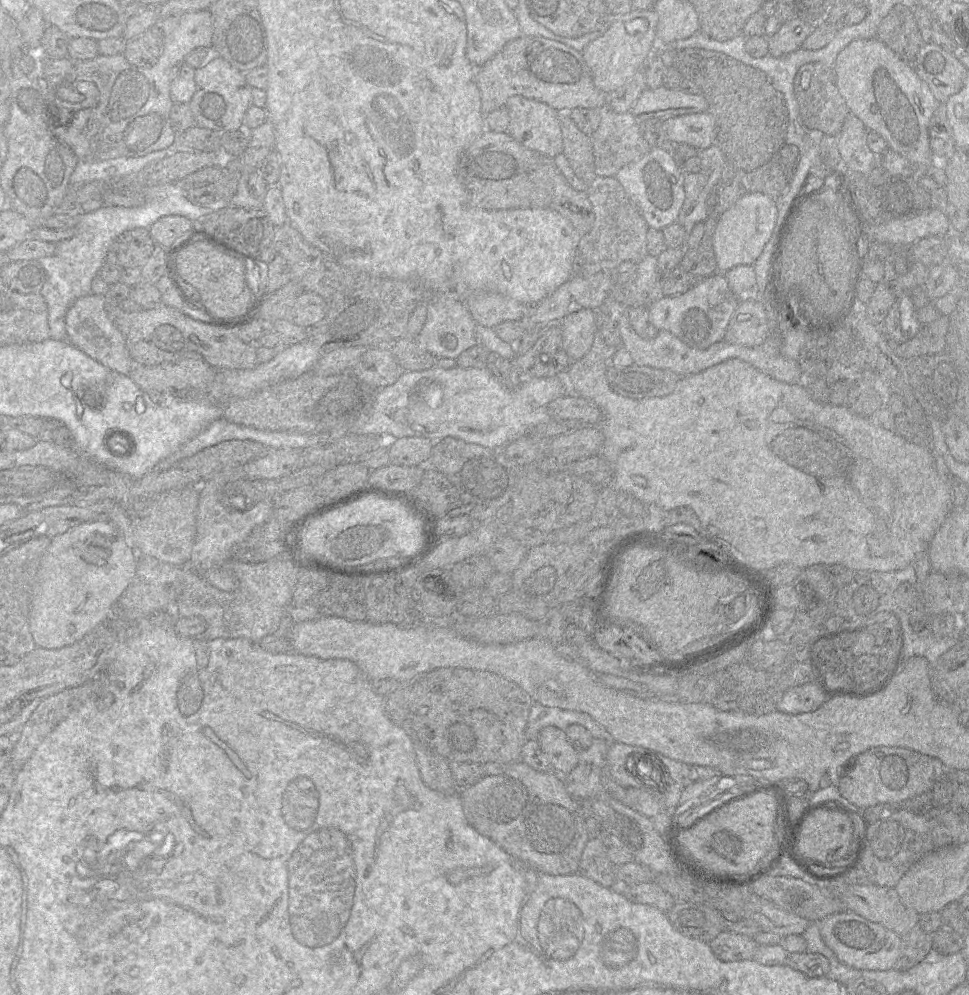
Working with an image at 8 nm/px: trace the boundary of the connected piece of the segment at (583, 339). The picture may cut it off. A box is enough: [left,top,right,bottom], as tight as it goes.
[561,309,596,361]

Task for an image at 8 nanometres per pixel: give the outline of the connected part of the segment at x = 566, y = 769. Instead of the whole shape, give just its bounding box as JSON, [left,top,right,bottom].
[537,726,578,776]

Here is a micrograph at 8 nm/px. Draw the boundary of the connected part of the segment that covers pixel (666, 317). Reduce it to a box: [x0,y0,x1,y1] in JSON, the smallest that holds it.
[648,273,739,349]

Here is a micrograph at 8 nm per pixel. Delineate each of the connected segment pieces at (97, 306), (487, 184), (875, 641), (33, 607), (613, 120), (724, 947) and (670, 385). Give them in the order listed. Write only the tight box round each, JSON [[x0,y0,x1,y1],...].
[[66,294,135,375],[457,130,595,236],[810,616,902,689],[29,521,138,649],[591,104,651,177],[709,930,759,961],[606,363,682,399]]

